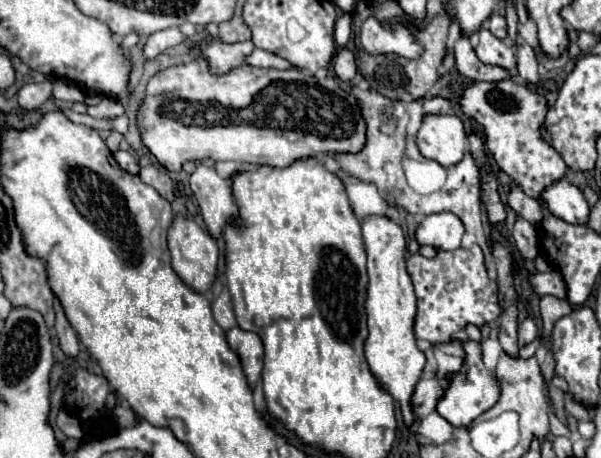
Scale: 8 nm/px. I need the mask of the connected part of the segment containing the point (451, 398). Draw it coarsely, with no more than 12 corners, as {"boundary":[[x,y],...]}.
{"boundary":[[465,340],[463,366],[437,412],[453,426],[495,406],[501,386],[483,364],[481,344]]}

